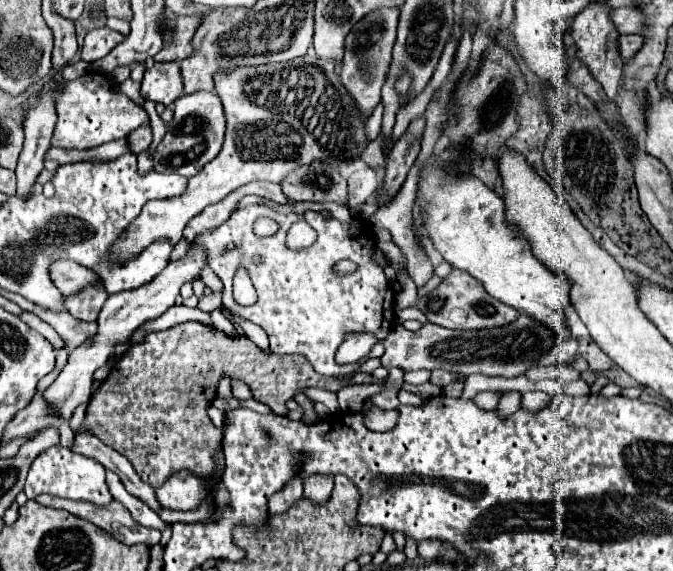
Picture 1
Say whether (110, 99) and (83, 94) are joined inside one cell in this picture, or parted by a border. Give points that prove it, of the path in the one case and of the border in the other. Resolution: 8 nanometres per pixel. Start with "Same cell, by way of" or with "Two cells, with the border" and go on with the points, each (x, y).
Same cell, by way of (107, 97), (99, 109)

